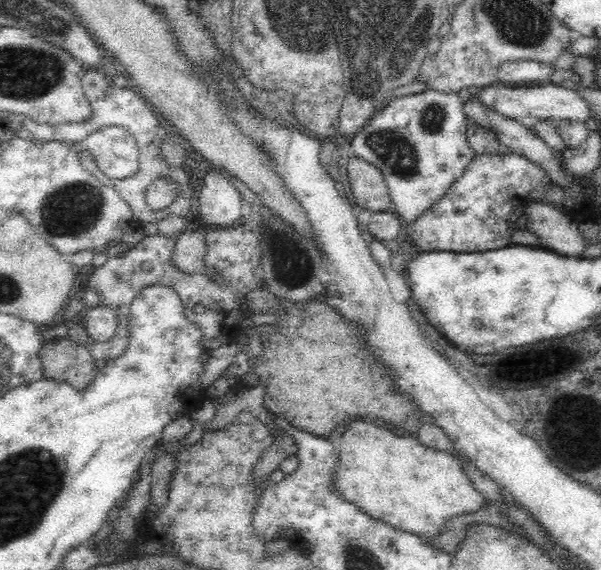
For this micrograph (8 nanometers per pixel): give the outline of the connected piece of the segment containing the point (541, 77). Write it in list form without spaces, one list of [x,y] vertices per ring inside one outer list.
[[[537,61],[506,62],[499,67],[499,83],[511,86],[554,83],[551,77],[556,72],[553,64]]]

